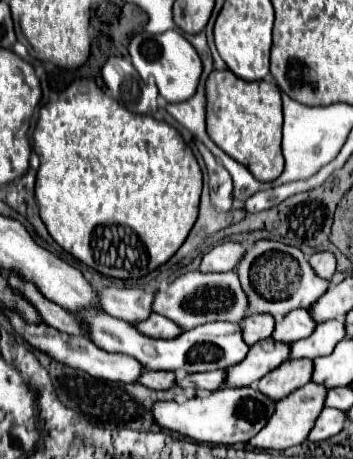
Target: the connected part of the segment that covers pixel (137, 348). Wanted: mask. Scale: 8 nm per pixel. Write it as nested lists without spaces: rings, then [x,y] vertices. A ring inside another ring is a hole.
[[[81,309],[81,313],[75,313],[81,325],[85,327],[85,335],[89,341],[93,341],[99,349],[105,349],[109,353],[123,353],[133,359],[137,359],[145,369],[165,369],[165,371],[185,371],[185,373],[199,373],[199,371],[215,371],[215,369],[227,369],[229,365],[235,365],[245,359],[245,353],[249,351],[249,345],[241,339],[241,325],[237,323],[205,323],[201,327],[195,327],[191,331],[181,333],[175,339],[153,339],[147,335],[141,335],[131,323],[109,317],[103,311]]]

